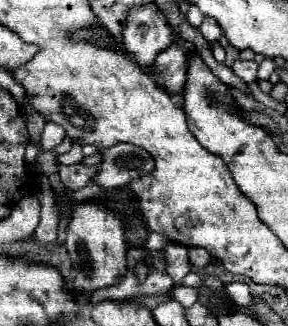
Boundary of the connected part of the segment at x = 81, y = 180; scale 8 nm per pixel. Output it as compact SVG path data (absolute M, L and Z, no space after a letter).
M58 164L58 172L60 172L60 180L68 190L80 190L84 188L92 174L94 174L96 166L84 166L84 164L72 164L72 166L62 166Z

